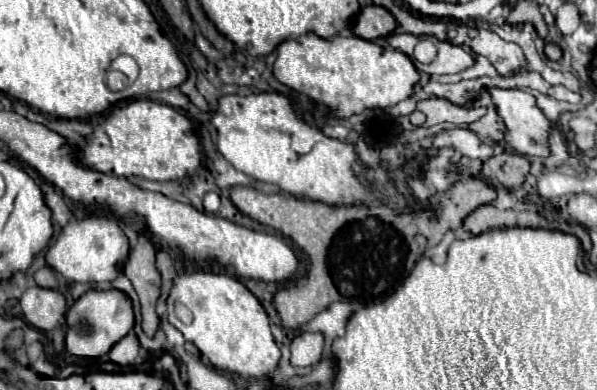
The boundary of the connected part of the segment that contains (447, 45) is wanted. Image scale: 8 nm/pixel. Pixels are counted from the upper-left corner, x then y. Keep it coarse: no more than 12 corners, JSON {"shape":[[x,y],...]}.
{"shape":[[435,40],[439,56],[427,74],[457,74],[473,64],[463,46]]}

